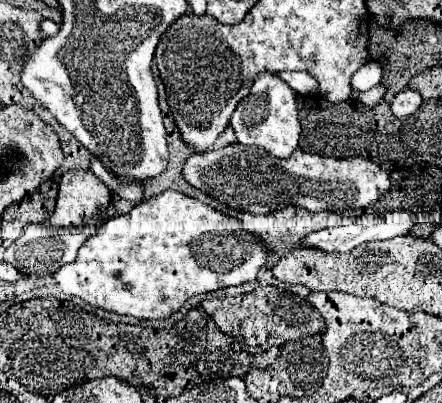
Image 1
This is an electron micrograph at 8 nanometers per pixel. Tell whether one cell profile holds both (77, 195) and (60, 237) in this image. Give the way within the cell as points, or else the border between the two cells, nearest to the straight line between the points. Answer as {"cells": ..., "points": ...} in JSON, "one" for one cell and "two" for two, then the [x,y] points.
{"cells":"two","points":[[48,221],[52,226],[57,226],[60,228],[72,227],[73,229],[75,229]]}

